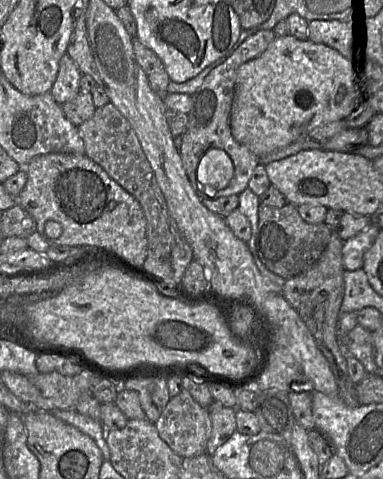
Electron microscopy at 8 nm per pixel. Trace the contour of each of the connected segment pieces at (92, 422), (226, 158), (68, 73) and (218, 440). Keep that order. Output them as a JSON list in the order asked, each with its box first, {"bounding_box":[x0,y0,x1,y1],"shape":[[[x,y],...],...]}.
[{"bounding_box":[49,409,110,460],"shape":[[[52,409],[49,413],[59,420],[77,428],[82,433],[88,435],[101,451],[103,460],[110,459],[109,448],[106,443],[106,430],[100,420],[90,418],[74,410]]]},{"bounding_box":[197,148,234,192],"shape":[[[209,148],[201,157],[197,176],[200,185],[211,187],[217,192],[226,189],[234,177],[233,161],[228,153],[220,148]]]},{"bounding_box":[50,54,82,105],"shape":[[[64,54],[59,62],[56,80],[50,90],[59,105],[73,100],[80,93],[81,75],[82,72],[69,54]]]},{"bounding_box":[206,401,236,458],"shape":[[[213,401],[208,407],[211,419],[211,433],[206,453],[212,458],[216,449],[224,444],[236,430],[235,408],[225,407]]]}]

